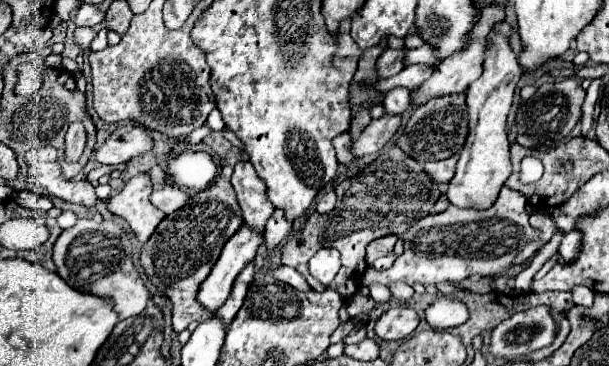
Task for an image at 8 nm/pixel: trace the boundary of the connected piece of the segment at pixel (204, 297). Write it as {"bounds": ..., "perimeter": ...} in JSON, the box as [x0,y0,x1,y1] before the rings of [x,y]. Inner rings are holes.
{"bounds":[198,225,264,313],"perimeter":[[[244,225],[238,229],[234,239],[230,239],[224,245],[220,259],[216,261],[210,275],[206,277],[206,283],[202,283],[198,291],[198,303],[206,311],[214,313],[218,311],[218,307],[222,307],[222,303],[226,303],[236,275],[244,269],[244,265],[250,259],[254,259],[256,249],[260,247],[262,241],[264,241],[262,235]]]}

